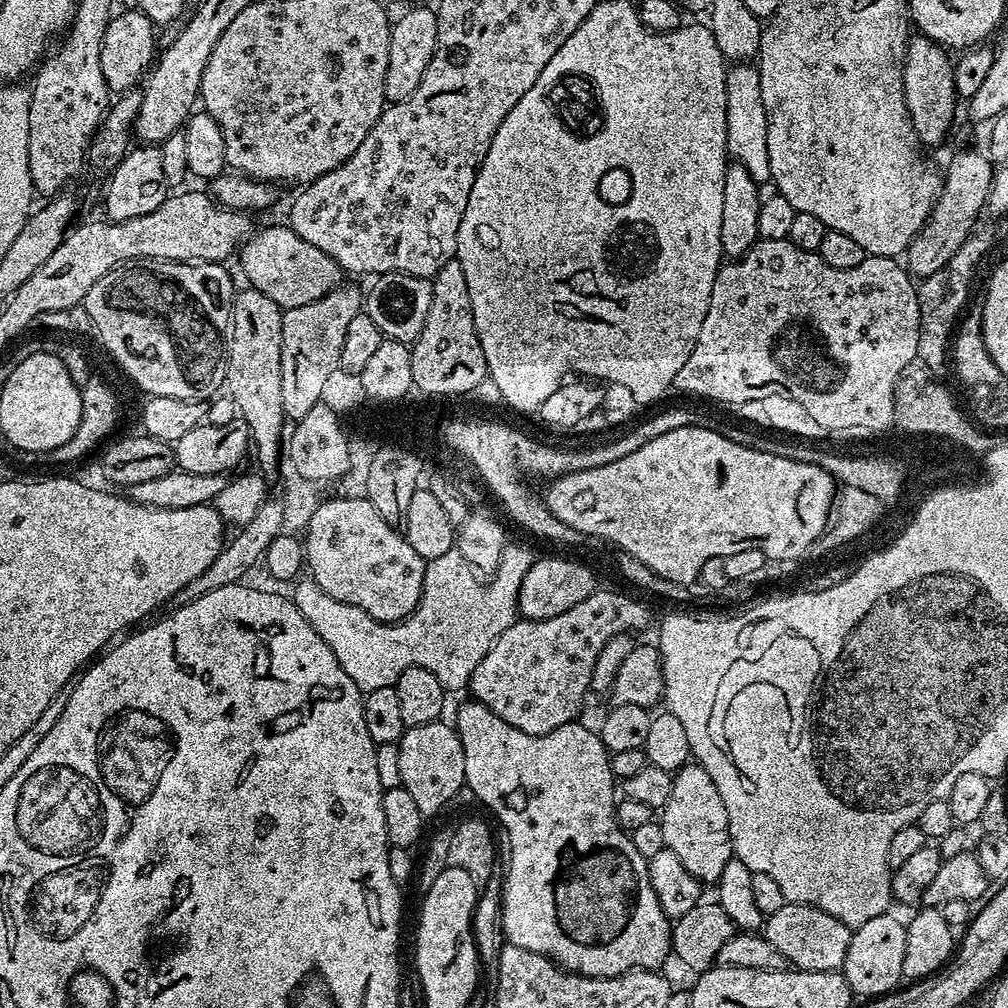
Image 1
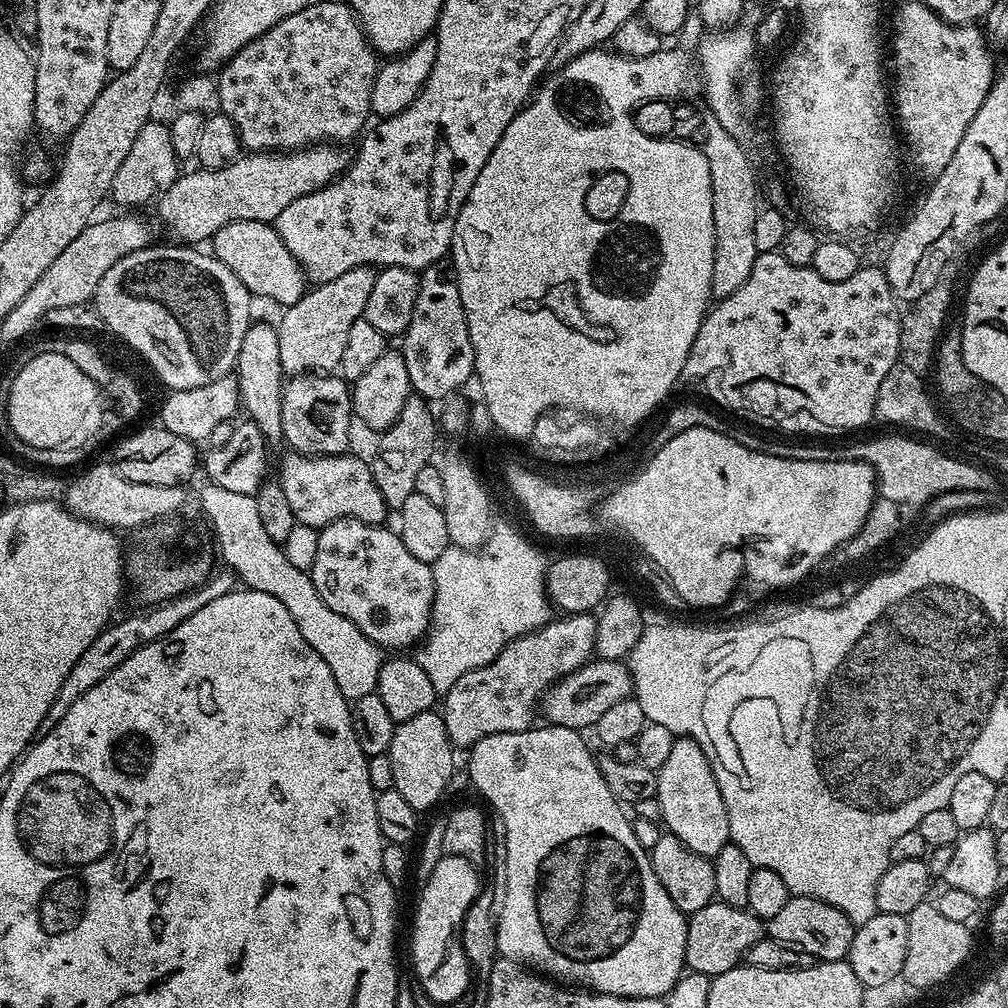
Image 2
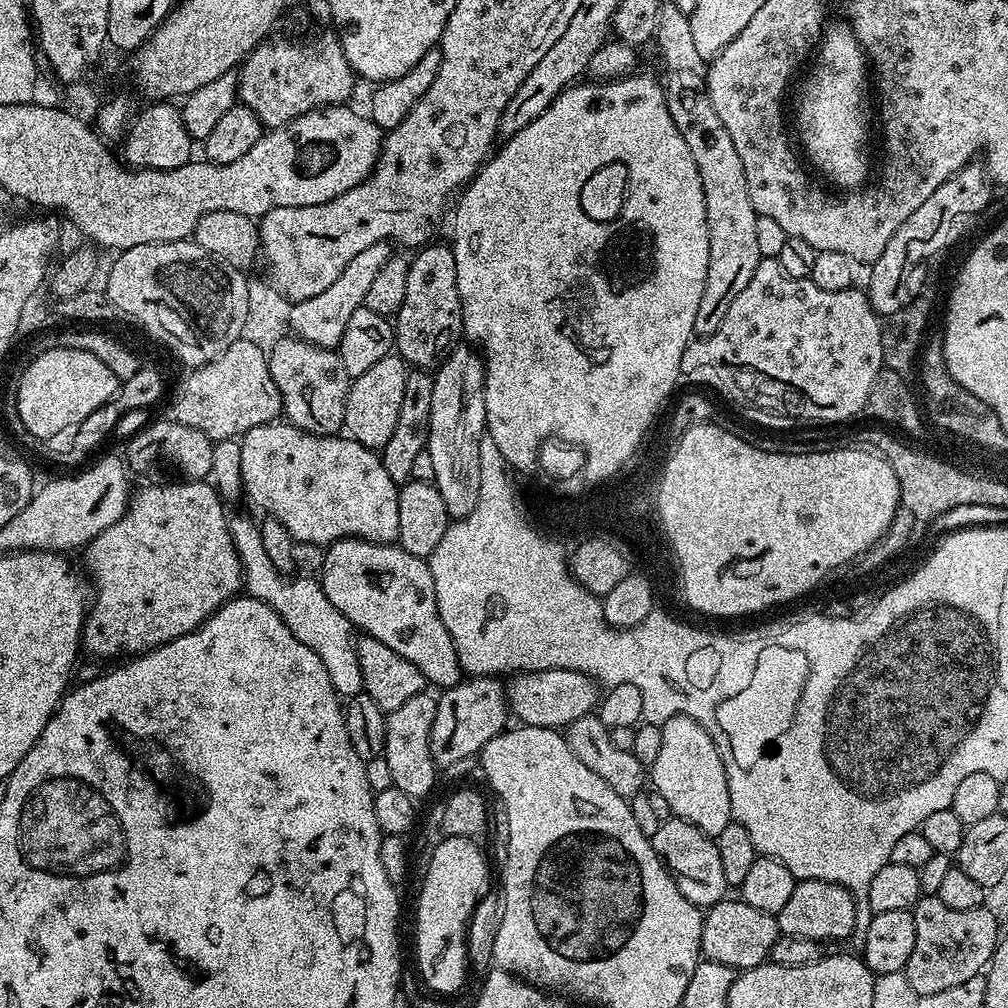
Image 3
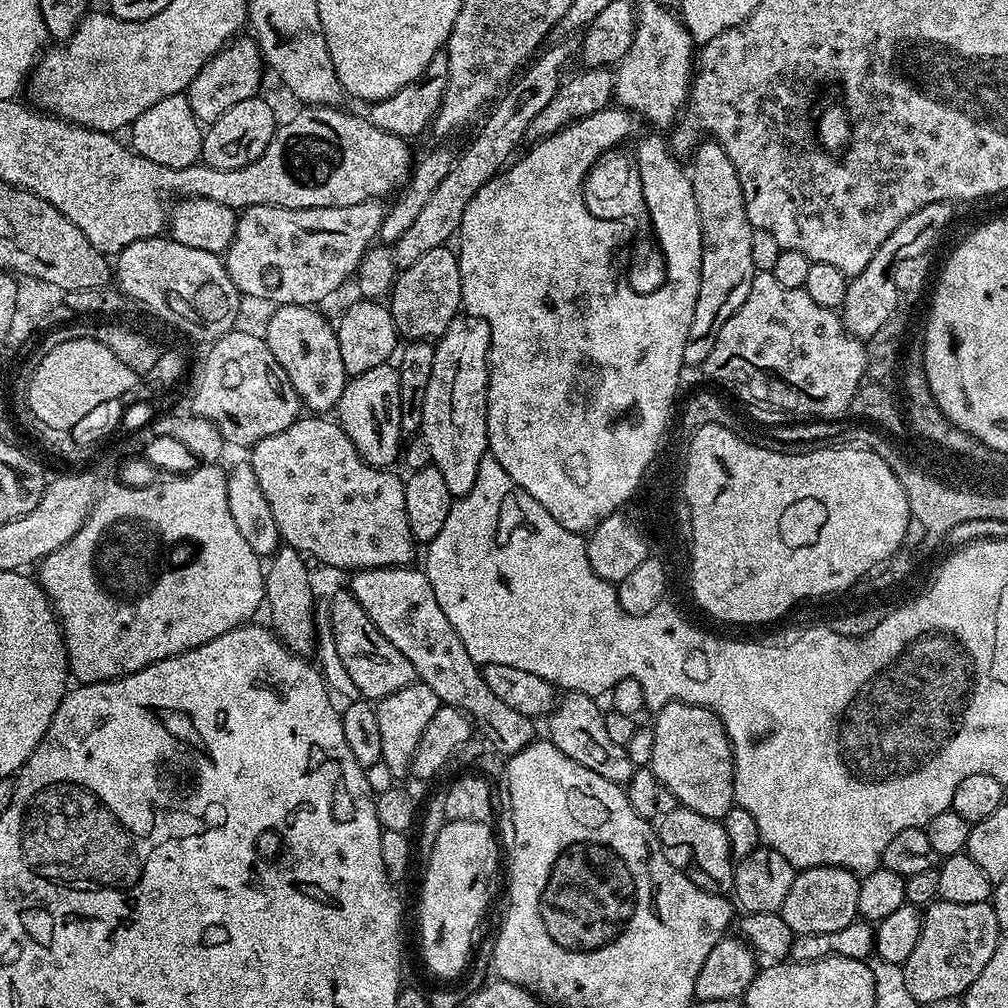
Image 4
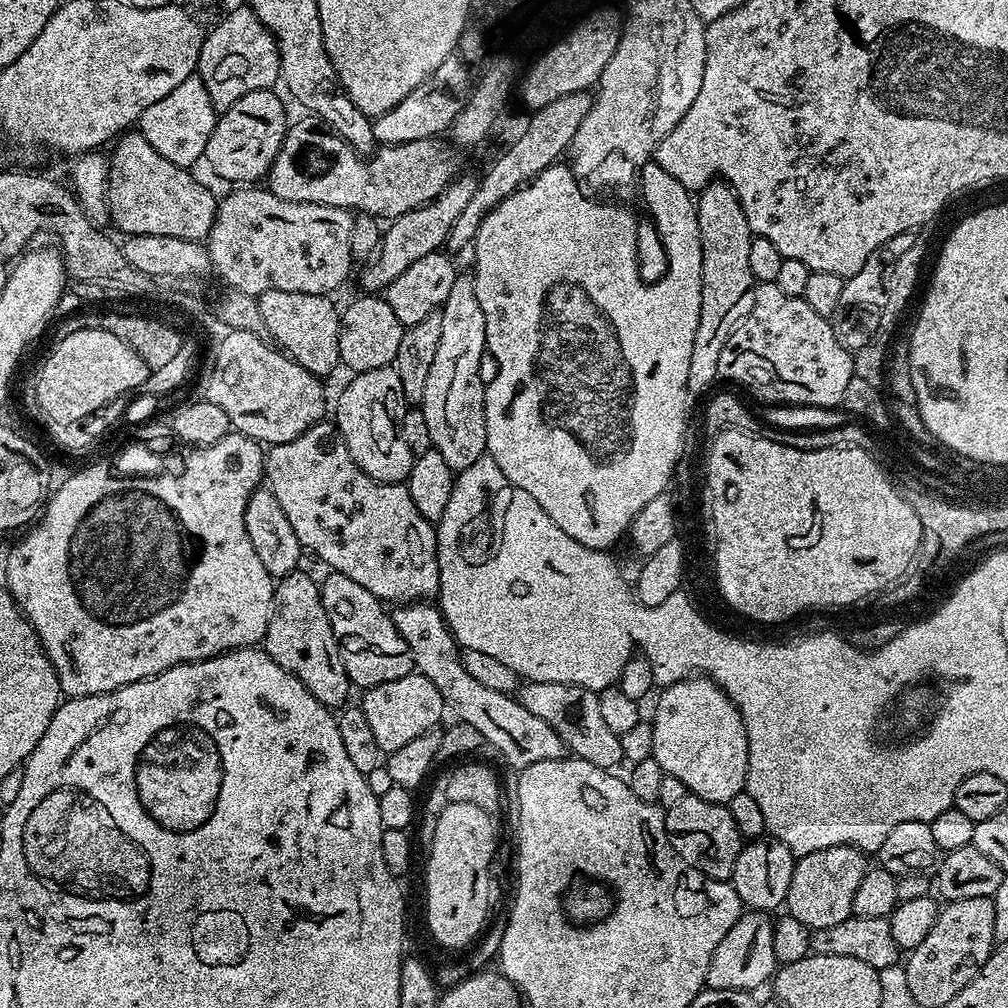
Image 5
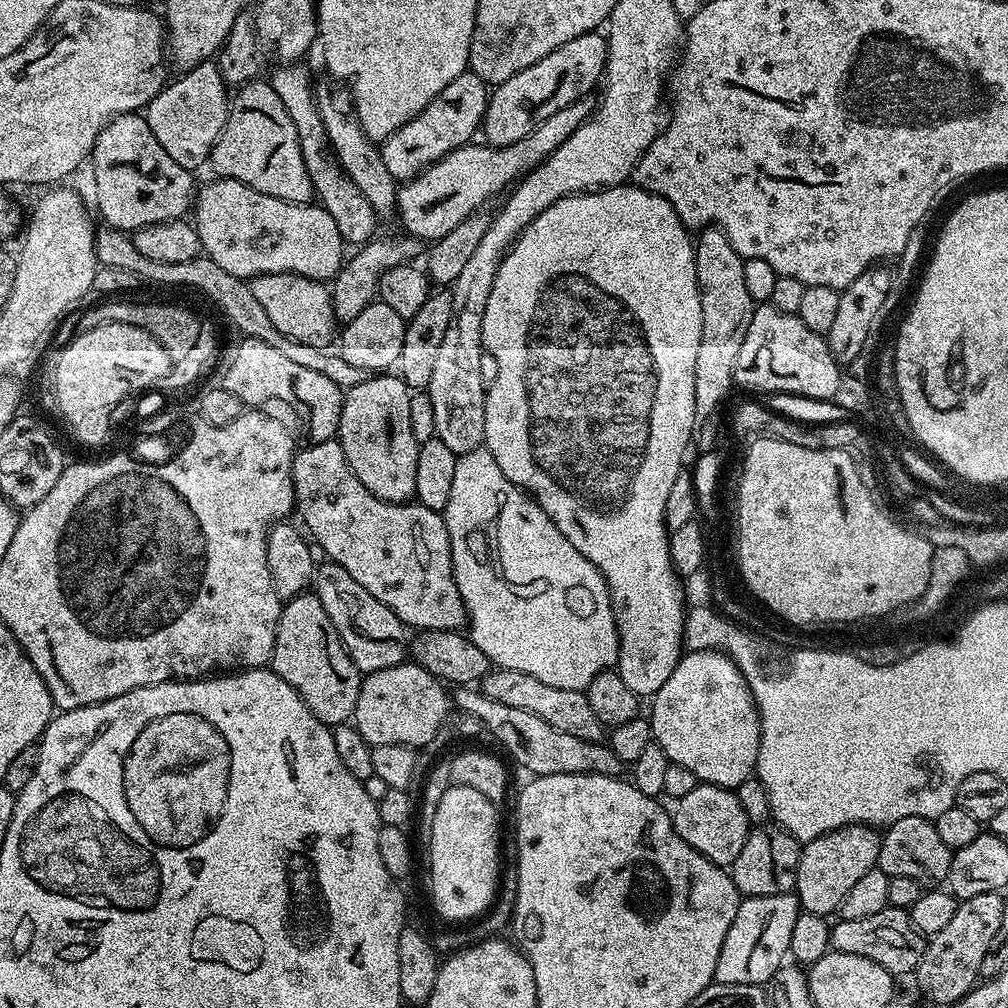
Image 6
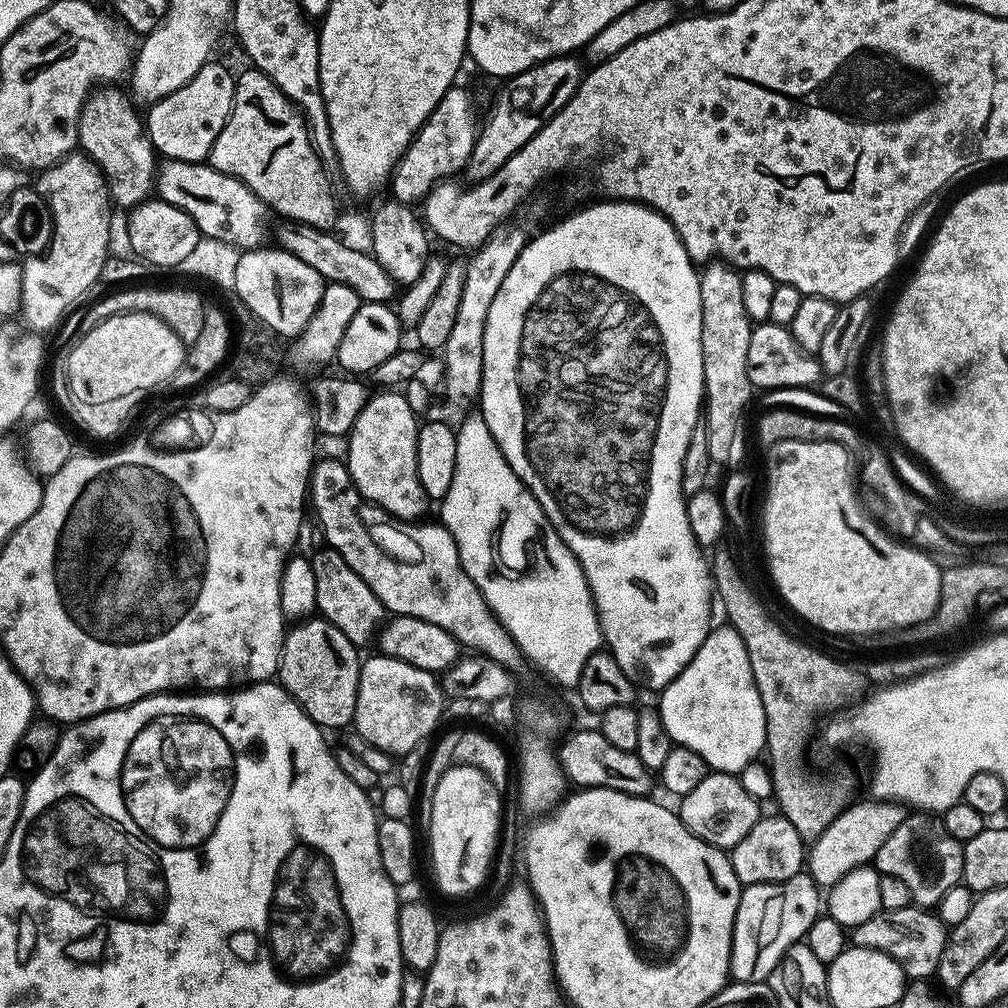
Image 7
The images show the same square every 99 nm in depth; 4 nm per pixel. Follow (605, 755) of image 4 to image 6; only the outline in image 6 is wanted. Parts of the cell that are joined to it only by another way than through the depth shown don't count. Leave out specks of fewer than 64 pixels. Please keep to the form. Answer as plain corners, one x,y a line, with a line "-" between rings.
493,667
484,675
478,684
479,691
494,702
502,702
502,706
514,706
514,710
526,710
530,714
538,714
554,730
562,730
562,734
574,734
574,738
603,741
606,736
605,725
601,724
598,714
590,706
587,695
578,690
562,690
559,686
546,686
546,682
534,678
531,674
522,674
522,670

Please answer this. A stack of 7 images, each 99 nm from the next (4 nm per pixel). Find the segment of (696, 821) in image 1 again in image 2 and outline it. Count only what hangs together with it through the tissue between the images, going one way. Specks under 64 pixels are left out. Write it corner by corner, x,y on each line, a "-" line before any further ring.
678,738
674,742
669,757
656,772
655,798
662,806
663,827
690,850
694,850
694,854
711,858
730,842
726,802
722,802
712,761
696,740

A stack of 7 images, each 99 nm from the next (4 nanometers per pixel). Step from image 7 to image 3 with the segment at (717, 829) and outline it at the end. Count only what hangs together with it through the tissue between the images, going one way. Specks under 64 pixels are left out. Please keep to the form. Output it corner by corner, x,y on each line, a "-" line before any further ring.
671,818
661,820
658,830
650,837
654,850
660,855
669,872
676,877
678,890
690,903
701,910
707,910
719,900
725,899
729,891
726,873
722,870
722,857
718,854
715,839
706,835
698,826
685,820

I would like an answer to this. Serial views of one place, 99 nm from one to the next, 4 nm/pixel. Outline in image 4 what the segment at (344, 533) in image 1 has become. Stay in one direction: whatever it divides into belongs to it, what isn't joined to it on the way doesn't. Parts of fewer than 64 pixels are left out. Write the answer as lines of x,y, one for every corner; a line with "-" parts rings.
401,566
398,568
366,568
355,573
356,576
350,585
353,598
370,614
370,622
390,638
391,644
398,646
406,658
410,658
410,666
414,666
419,683
430,686
434,694
440,700
441,705
457,708
468,715
472,721
475,731
491,747
497,748
503,754
520,752
527,744
532,743
534,733
532,733
533,721
526,714
518,714
518,710
510,710
506,702
501,702
486,686
481,669
466,654
466,646
462,646
462,638
450,626
450,618
442,614
442,606
438,606
438,598
434,598
434,586
430,586
428,575
416,566

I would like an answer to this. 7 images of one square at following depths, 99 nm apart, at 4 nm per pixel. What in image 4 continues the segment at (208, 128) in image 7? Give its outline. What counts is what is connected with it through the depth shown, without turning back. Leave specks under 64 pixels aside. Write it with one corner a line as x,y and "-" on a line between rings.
187,95
162,98
162,102
154,102
146,114
142,114
130,125
130,147
136,155
150,162
158,162
158,166
185,168
201,159
204,146
204,132
197,120
194,110
190,110

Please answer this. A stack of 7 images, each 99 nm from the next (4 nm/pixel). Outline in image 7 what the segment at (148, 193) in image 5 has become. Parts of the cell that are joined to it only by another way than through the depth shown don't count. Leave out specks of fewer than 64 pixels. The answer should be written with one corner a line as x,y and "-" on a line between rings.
103,87
85,104
80,115
78,144
100,167
111,203
115,207
117,204
124,208
123,210
131,210
145,203
157,187
158,153
147,135
142,134
142,116
141,113
140,116
136,113
137,105
130,99
127,91
119,92
116,88
119,87

